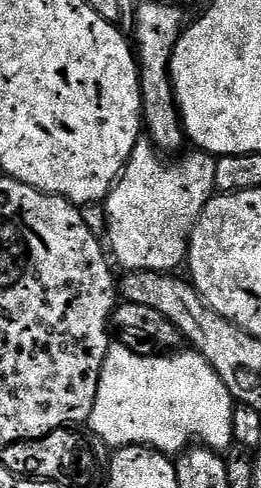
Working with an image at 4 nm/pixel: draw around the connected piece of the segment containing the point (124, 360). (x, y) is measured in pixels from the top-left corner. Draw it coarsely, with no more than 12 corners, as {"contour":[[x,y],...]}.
{"contour":[[108,347],[87,425],[169,456],[233,445],[234,399],[195,352]]}

